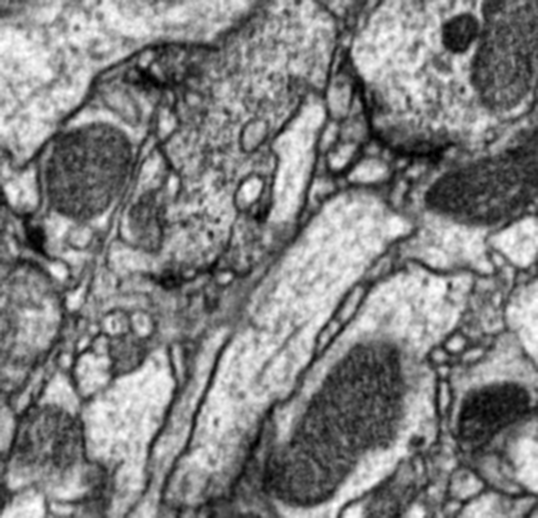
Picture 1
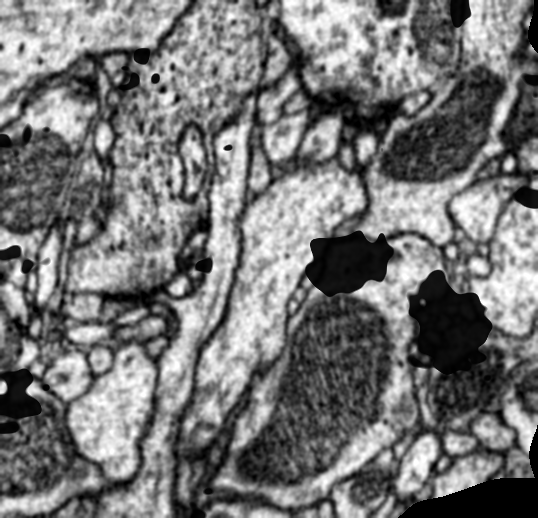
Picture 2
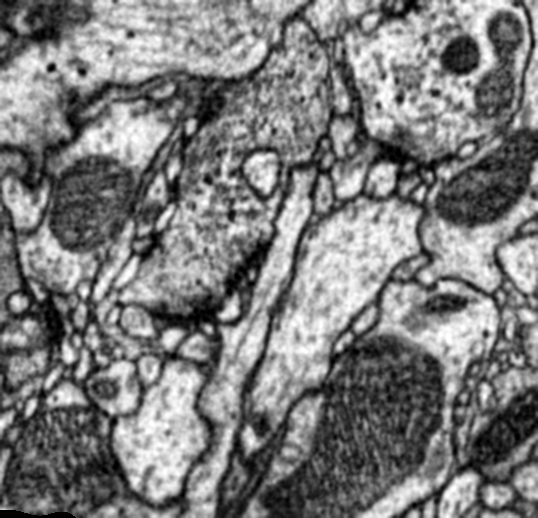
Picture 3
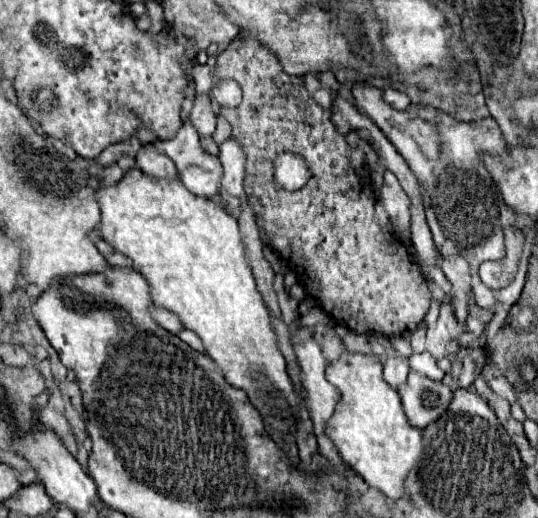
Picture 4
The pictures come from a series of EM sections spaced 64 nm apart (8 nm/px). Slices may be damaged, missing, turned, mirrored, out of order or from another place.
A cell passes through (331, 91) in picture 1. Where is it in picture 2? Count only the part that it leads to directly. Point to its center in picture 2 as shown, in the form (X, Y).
(279, 60)

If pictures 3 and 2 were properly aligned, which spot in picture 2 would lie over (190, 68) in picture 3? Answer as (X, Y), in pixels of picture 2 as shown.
(106, 44)

